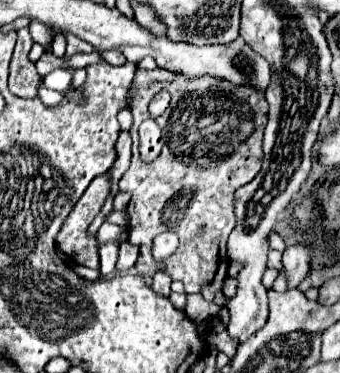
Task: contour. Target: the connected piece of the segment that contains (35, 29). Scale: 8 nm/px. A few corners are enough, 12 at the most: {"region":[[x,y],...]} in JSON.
{"region":[[30,22],[32,40],[46,48],[54,32],[42,22]]}

